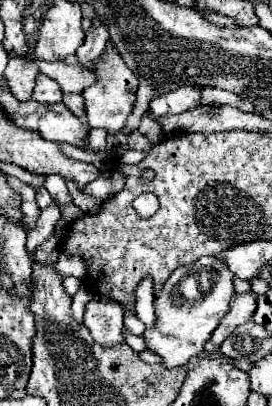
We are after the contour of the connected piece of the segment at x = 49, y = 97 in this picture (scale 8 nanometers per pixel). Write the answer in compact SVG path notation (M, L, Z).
M39 73L37 85L35 85L35 91L33 91L33 99L41 101L41 103L61 103L61 97L63 97L63 91L61 91L59 83L53 81L51 77Z

